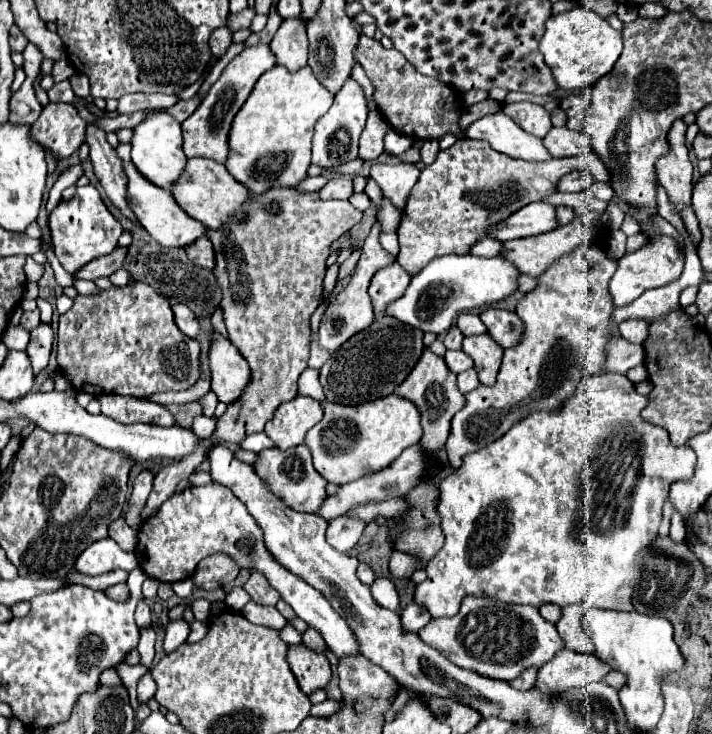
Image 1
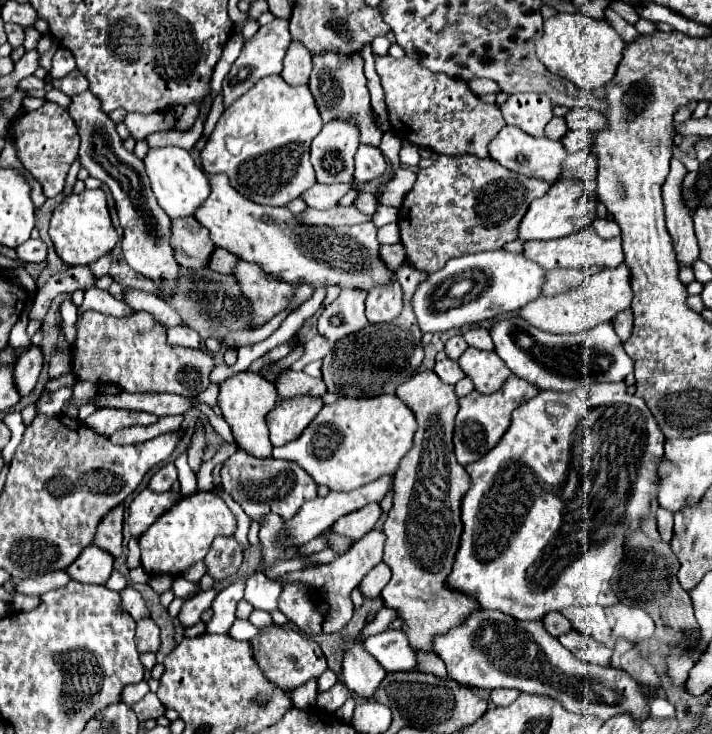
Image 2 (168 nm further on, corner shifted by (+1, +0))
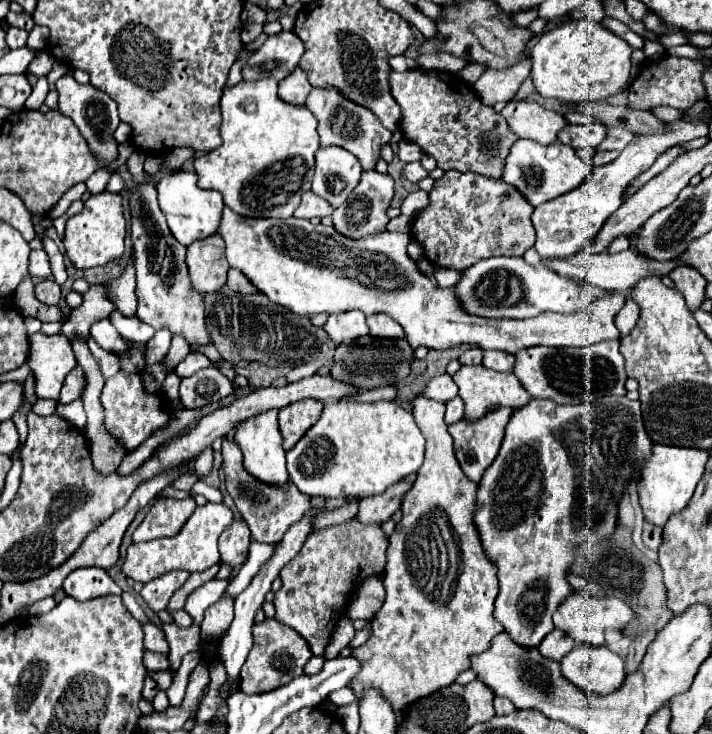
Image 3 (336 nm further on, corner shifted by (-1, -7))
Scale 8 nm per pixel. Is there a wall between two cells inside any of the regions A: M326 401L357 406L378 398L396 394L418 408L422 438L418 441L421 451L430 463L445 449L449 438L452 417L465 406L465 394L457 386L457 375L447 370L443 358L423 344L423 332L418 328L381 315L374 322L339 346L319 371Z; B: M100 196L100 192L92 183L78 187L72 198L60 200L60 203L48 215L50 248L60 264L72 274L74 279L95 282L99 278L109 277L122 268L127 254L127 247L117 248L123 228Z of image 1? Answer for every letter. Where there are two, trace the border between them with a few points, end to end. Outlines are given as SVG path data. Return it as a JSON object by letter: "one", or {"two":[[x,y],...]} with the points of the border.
{"A":{"two":[[425,347],[416,364],[394,392]]},"B":{"two":[[116,246],[109,253],[88,261],[72,275]]}}

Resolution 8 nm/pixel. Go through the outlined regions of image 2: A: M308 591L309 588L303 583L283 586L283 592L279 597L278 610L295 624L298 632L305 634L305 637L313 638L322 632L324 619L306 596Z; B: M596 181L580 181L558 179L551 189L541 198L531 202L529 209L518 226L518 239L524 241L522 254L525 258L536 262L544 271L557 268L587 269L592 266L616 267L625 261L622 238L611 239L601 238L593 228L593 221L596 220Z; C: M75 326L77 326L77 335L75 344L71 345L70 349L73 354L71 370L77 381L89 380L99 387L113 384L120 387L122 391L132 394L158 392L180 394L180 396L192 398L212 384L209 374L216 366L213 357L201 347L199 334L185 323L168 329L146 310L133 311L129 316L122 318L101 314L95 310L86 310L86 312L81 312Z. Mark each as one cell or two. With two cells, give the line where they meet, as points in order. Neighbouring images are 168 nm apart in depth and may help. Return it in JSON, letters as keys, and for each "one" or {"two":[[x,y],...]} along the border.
{"A":"one","B":{"two":[[591,225],[586,225],[573,233],[550,240],[524,241]]},"C":{"two":[[168,329],[166,332],[167,339],[171,343],[189,348],[200,347]]}}

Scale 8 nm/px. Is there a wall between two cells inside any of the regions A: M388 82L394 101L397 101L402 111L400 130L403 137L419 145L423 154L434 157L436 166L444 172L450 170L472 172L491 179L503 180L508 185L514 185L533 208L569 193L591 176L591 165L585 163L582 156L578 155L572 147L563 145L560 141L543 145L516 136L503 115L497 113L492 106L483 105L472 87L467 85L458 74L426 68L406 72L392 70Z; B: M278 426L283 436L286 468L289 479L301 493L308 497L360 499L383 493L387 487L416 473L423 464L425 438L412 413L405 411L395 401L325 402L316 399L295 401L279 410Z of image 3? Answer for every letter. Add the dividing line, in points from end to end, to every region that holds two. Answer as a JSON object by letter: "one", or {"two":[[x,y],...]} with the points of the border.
{"A":{"two":[[519,138],[511,146],[503,162],[502,179]]},"B":{"two":[[324,404],[318,418],[286,452]]}}

